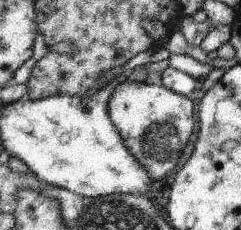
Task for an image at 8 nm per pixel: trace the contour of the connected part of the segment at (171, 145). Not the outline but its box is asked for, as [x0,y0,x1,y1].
[107,81,196,179]

